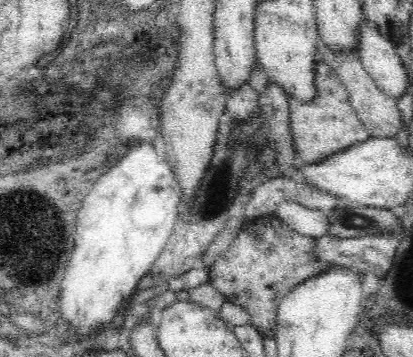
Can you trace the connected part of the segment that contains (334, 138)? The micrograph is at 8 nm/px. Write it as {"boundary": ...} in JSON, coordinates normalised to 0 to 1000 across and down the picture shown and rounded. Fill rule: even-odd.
{"boundary":[[[770,162],[760,182],[765,269],[748,286],[697,272],[702,359],[717,426],[741,457],[768,457],[792,437],[891,392],[898,381],[845,289],[845,263],[816,207]]]}

